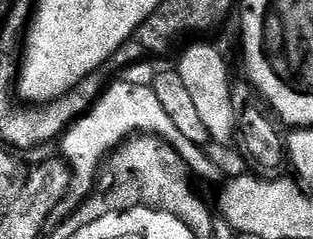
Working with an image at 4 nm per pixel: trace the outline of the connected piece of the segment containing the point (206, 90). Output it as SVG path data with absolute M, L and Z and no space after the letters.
M193 41L181 55L181 60L175 63L179 77L183 77L185 88L191 92L191 98L199 117L204 122L210 140L214 143L232 144L238 132L238 104L233 104L233 79L229 76L229 65L221 56L217 47L209 43Z

